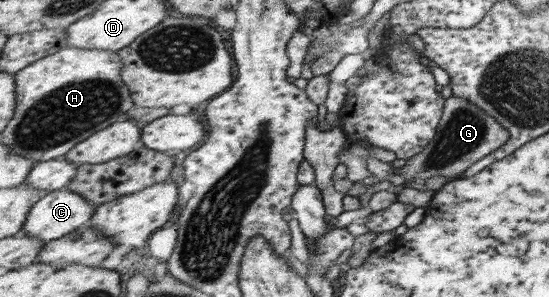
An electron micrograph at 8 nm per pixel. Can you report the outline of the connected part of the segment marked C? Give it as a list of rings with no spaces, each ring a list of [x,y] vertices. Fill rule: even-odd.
[[[63,188],[49,192],[48,196],[36,203],[22,230],[28,236],[48,243],[90,223],[97,209],[83,195]]]

